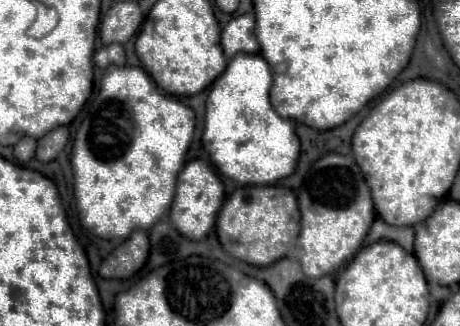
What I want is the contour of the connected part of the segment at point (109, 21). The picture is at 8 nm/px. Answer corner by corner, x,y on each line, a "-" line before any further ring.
119,1
115,3
101,21
101,41
103,45
111,43
127,43
139,29
143,21
143,13
135,1

